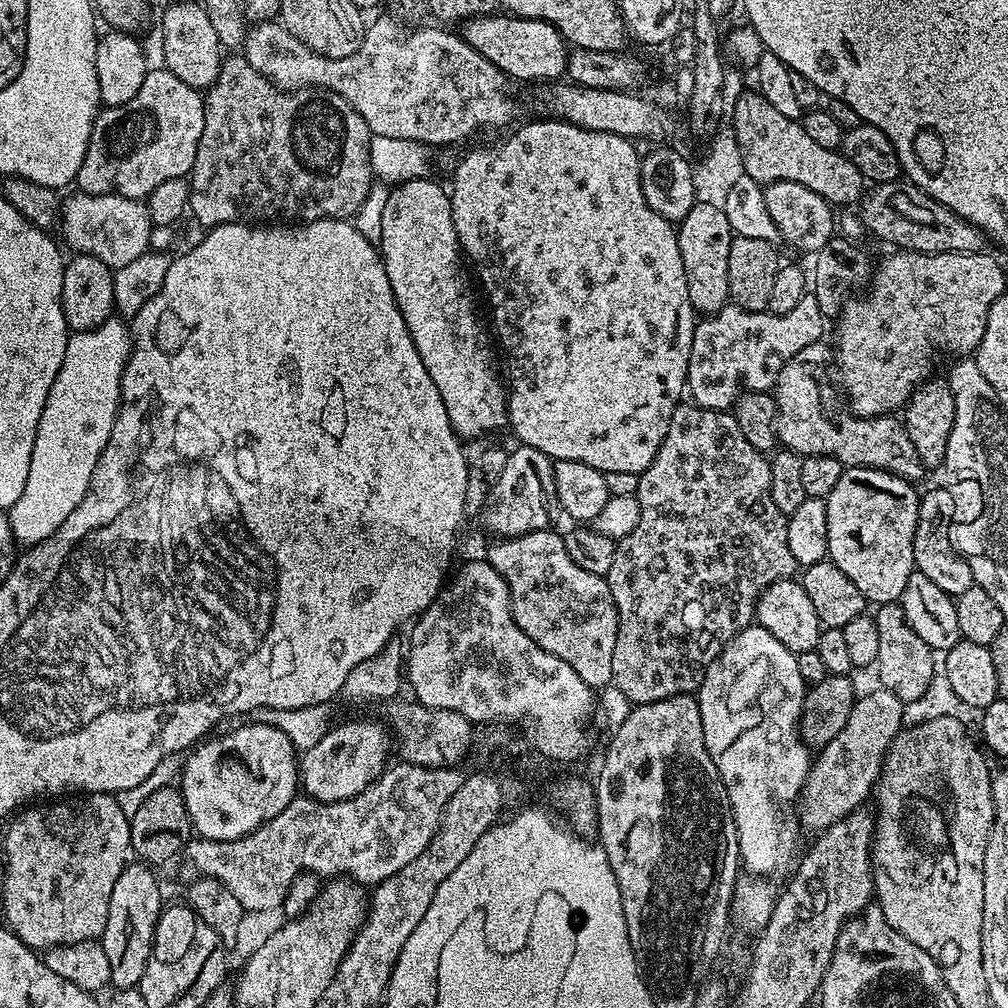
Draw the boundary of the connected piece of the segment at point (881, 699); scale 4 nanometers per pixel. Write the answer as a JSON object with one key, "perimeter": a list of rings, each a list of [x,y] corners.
{"perimeter":[[[876,686],[873,692],[868,692],[857,699],[856,705],[850,710],[850,718],[846,718],[846,726],[834,734],[831,742],[819,749],[812,765],[812,771],[808,774],[808,781],[804,784],[804,789],[800,791],[798,801],[798,819],[805,829],[808,828],[812,834],[819,834],[825,828],[834,826],[846,814],[855,812],[857,808],[865,803],[864,799],[873,795],[876,780],[880,776],[880,768],[884,765],[884,756],[888,752],[889,746],[894,742],[894,738],[905,727],[904,724],[905,701],[883,686]]]}

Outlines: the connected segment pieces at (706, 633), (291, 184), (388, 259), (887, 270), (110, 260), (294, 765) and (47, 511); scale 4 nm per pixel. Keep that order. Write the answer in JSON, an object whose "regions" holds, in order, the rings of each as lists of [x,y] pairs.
{"regions":[[[[681,402],[670,418],[670,426],[666,430],[666,438],[658,446],[658,454],[650,462],[645,472],[640,473],[636,497],[640,503],[640,521],[628,536],[624,536],[616,545],[614,566],[610,566],[607,574],[608,585],[618,610],[620,625],[618,638],[614,642],[614,658],[612,659],[612,684],[633,706],[658,702],[671,696],[687,696],[699,693],[700,683],[704,681],[706,670],[722,654],[722,650],[740,632],[753,623],[756,615],[758,598],[774,582],[795,577],[798,565],[794,554],[790,554],[790,542],[786,542],[788,517],[782,515],[778,506],[774,506],[774,498],[770,498],[770,466],[769,457],[763,452],[754,450],[750,442],[746,442],[746,434],[738,430],[738,422],[731,411],[719,408],[699,408],[691,402]]],[[[232,54],[220,65],[218,78],[207,89],[204,96],[204,125],[202,138],[198,142],[198,150],[194,158],[194,166],[190,173],[190,191],[188,193],[188,206],[191,215],[196,215],[200,224],[205,224],[205,229],[217,228],[220,224],[238,224],[241,222],[311,222],[314,220],[348,220],[355,217],[356,211],[362,206],[366,194],[374,183],[374,173],[370,166],[370,142],[372,131],[366,126],[362,114],[346,102],[337,92],[329,88],[293,88],[285,90],[270,83],[250,62],[246,62],[243,55]]],[[[429,178],[418,180],[407,180],[404,184],[395,185],[389,191],[386,198],[386,210],[382,210],[382,238],[378,245],[378,251],[384,262],[384,269],[388,275],[388,281],[392,287],[392,293],[396,299],[396,305],[400,307],[402,318],[410,330],[410,338],[422,358],[422,366],[426,366],[426,374],[430,374],[434,386],[438,386],[438,394],[442,394],[442,402],[446,402],[446,414],[450,414],[452,429],[457,436],[467,438],[467,436],[484,436],[487,432],[496,432],[499,428],[507,429],[508,422],[508,398],[505,385],[500,385],[500,376],[496,373],[496,364],[492,361],[492,344],[488,341],[488,336],[484,333],[484,324],[480,321],[480,316],[476,313],[476,304],[472,301],[472,296],[468,293],[468,284],[464,281],[464,268],[460,265],[462,261],[462,249],[460,240],[456,237],[454,230],[454,220],[452,218],[452,202],[447,191],[444,192]]],[[[907,250],[893,251],[893,256],[888,256],[880,264],[880,273],[873,275],[870,280],[872,289],[865,296],[849,299],[840,309],[840,315],[835,321],[836,344],[834,343],[834,364],[840,367],[839,383],[843,384],[892,384],[892,404],[902,402],[907,405],[908,399],[916,387],[933,375],[932,359],[936,352],[960,352],[956,354],[972,354],[980,347],[982,338],[986,334],[986,318],[990,314],[990,306],[1006,290],[1004,284],[1004,268],[992,256],[987,256],[987,251],[979,252],[910,252]]],[[[79,190],[73,193],[73,196],[63,197],[58,221],[58,232],[64,235],[63,243],[68,243],[73,253],[98,258],[115,270],[149,251],[154,225],[148,216],[147,203],[111,194],[91,196]]],[[[244,724],[241,728],[236,728],[233,732],[225,734],[221,740],[212,740],[213,738],[205,739],[203,742],[195,745],[187,753],[188,761],[184,764],[184,773],[180,776],[178,787],[182,798],[186,804],[188,817],[192,823],[195,835],[206,840],[241,840],[243,836],[248,836],[256,828],[260,828],[264,823],[275,818],[279,812],[286,810],[286,806],[290,806],[292,800],[297,799],[298,789],[301,787],[300,769],[298,767],[298,752],[293,747],[290,738],[282,732],[275,724]]],[[[110,318],[97,328],[72,332],[69,335],[66,358],[62,358],[58,378],[54,378],[54,386],[50,386],[50,394],[46,398],[46,406],[38,422],[38,434],[34,438],[34,454],[30,458],[26,490],[22,490],[18,502],[14,502],[14,506],[7,509],[12,537],[17,545],[31,546],[50,538],[50,534],[54,534],[58,526],[62,526],[62,522],[66,522],[66,518],[74,514],[78,502],[86,498],[100,455],[104,453],[106,442],[118,424],[118,413],[122,407],[120,383],[128,356],[132,352],[132,341],[129,325],[120,318]]]]}

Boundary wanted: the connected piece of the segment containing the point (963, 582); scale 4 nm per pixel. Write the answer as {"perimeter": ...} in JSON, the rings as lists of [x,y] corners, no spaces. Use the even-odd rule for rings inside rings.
{"perimeter":[[[947,487],[932,488],[921,495],[918,506],[918,526],[914,534],[915,571],[921,572],[934,582],[939,589],[953,598],[966,594],[973,584],[972,571],[962,556],[956,552],[955,546],[950,542],[950,526],[954,514],[954,498]]]}

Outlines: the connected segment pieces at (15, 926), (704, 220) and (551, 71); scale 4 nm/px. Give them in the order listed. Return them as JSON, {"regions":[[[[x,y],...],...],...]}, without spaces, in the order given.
{"regions":[[[[107,792],[76,794],[71,798],[25,807],[7,821],[8,829],[4,832],[3,923],[27,948],[47,950],[61,944],[99,941],[103,937],[114,882],[118,882],[118,874],[122,874],[129,863],[132,847],[129,813],[126,808],[124,812],[116,800],[119,799]]],[[[697,202],[686,214],[684,220],[679,221],[676,228],[678,238],[678,250],[682,254],[682,266],[686,270],[686,290],[690,290],[690,302],[692,307],[700,314],[711,314],[720,311],[729,303],[730,297],[730,242],[733,238],[733,230],[726,218],[723,207],[719,203],[704,204]]],[[[507,14],[473,16],[472,19],[463,21],[462,35],[469,46],[482,54],[482,58],[498,66],[513,81],[556,82],[565,75],[569,45],[559,30],[545,20],[527,20]]]]}

